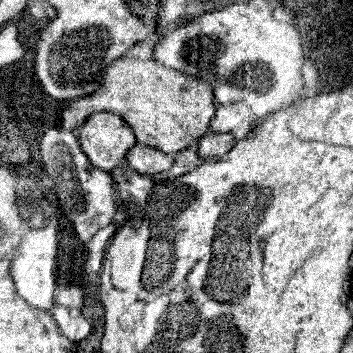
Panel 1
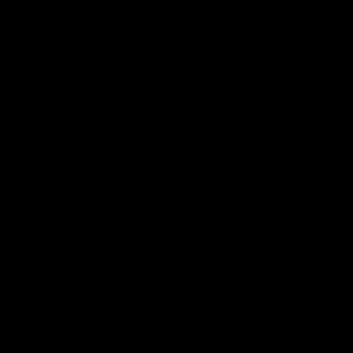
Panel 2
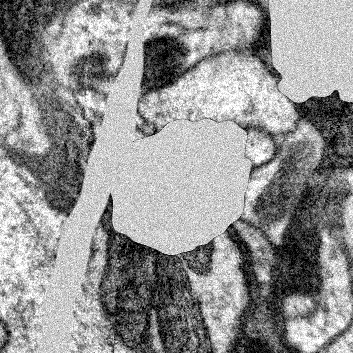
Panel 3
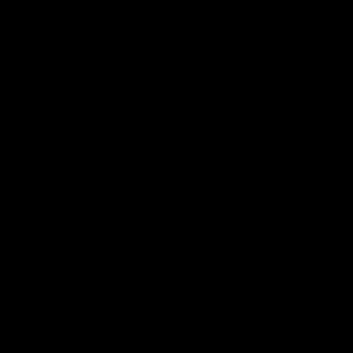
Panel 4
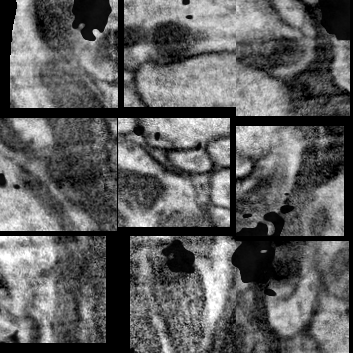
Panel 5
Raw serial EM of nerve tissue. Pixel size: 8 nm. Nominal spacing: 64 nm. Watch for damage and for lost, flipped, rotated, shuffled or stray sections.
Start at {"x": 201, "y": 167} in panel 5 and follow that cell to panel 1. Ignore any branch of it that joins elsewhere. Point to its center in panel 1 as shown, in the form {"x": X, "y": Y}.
{"x": 147, "y": 161}

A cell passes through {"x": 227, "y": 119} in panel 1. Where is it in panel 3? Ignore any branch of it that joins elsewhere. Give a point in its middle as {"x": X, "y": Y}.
{"x": 92, "y": 102}

